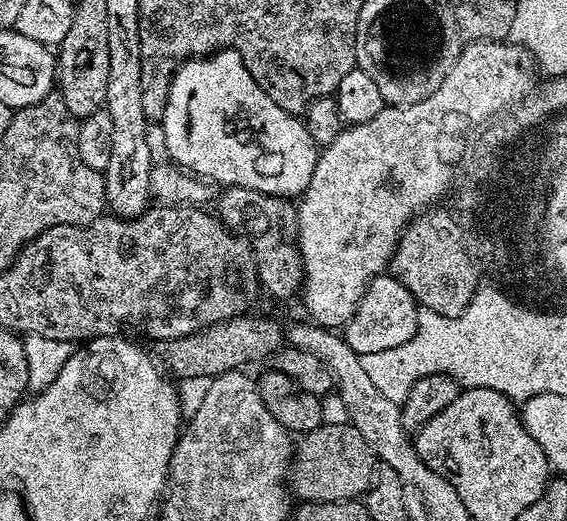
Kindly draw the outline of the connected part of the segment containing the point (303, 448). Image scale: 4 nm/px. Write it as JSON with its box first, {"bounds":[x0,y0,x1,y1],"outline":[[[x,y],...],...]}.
{"bounds":[287,422,373,502],"outline":[[[348,422],[321,425],[300,435],[295,446],[295,461],[287,474],[287,485],[294,495],[307,502],[351,502],[360,499],[373,479],[373,449]]]}

